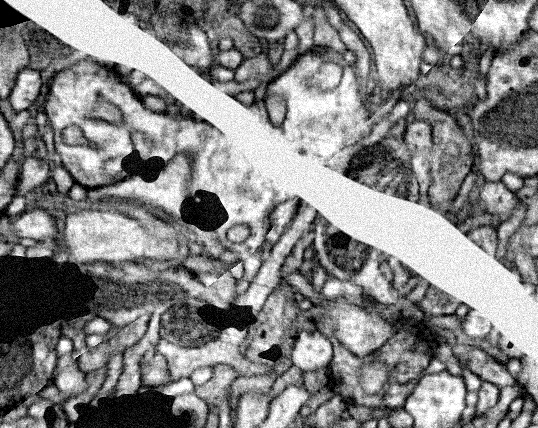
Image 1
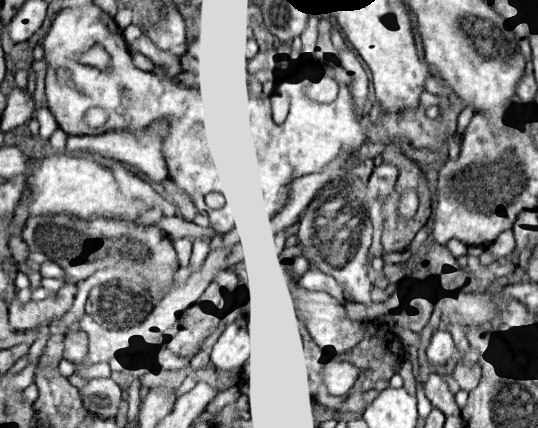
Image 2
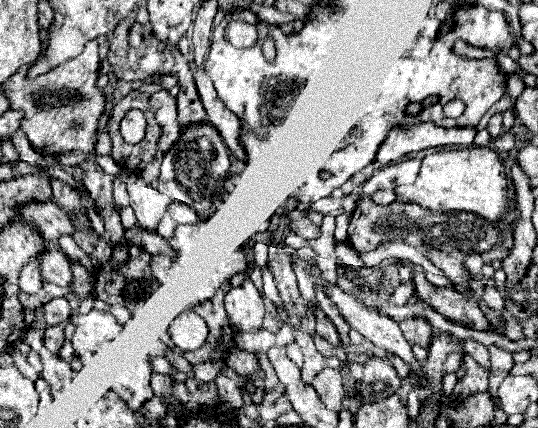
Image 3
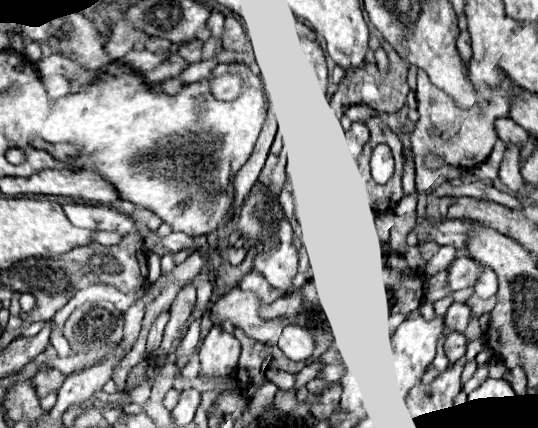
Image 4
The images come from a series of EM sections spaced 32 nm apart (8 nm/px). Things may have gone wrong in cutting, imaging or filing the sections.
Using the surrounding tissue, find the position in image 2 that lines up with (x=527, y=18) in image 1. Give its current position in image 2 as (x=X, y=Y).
(x=513, y=81)

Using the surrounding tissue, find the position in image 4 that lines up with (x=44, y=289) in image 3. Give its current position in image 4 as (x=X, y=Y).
(x=473, y=293)

